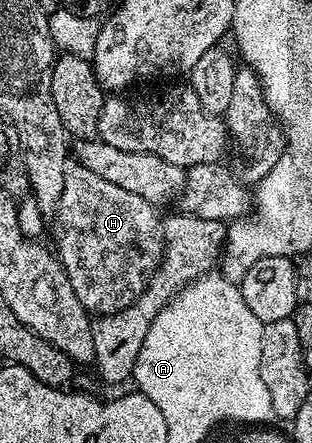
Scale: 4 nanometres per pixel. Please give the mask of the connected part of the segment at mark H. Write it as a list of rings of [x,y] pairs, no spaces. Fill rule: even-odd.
[[[73,162],[66,167],[63,194],[55,213],[55,255],[71,282],[71,290],[75,290],[75,298],[79,298],[90,314],[109,316],[131,306],[131,302],[143,294],[153,271],[161,265],[161,258],[165,255],[163,216],[157,212],[160,211],[139,198],[139,194],[131,194],[131,190],[123,190],[123,186],[115,186],[115,182],[107,182],[107,178],[99,178],[99,174],[87,170],[87,166]]]

